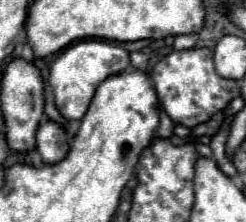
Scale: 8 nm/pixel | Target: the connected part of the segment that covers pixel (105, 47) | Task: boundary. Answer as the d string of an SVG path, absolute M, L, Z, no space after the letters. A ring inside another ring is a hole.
M84 39L72 44L72 46L68 46L66 50L62 50L58 54L54 64L50 66L48 82L50 82L52 92L54 92L56 108L60 110L60 114L66 120L82 120L82 116L86 114L98 84L104 82L108 76L118 74L118 72L122 72L126 68L130 68L130 56L117 42Z

